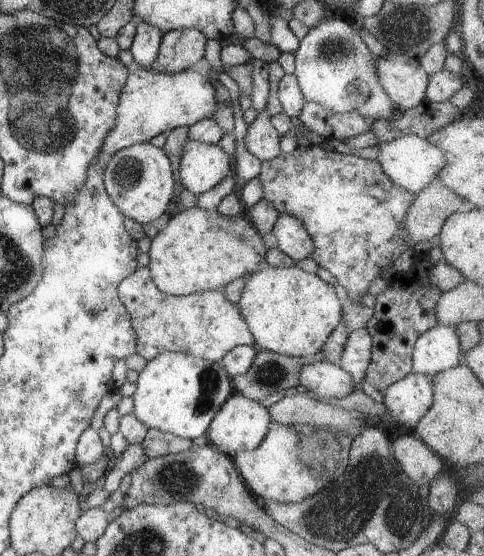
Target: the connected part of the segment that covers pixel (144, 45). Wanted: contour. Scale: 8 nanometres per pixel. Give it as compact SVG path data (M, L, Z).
M138 20L130 48L134 56L134 66L152 68L151 65L157 58L163 35L164 32L159 27Z

